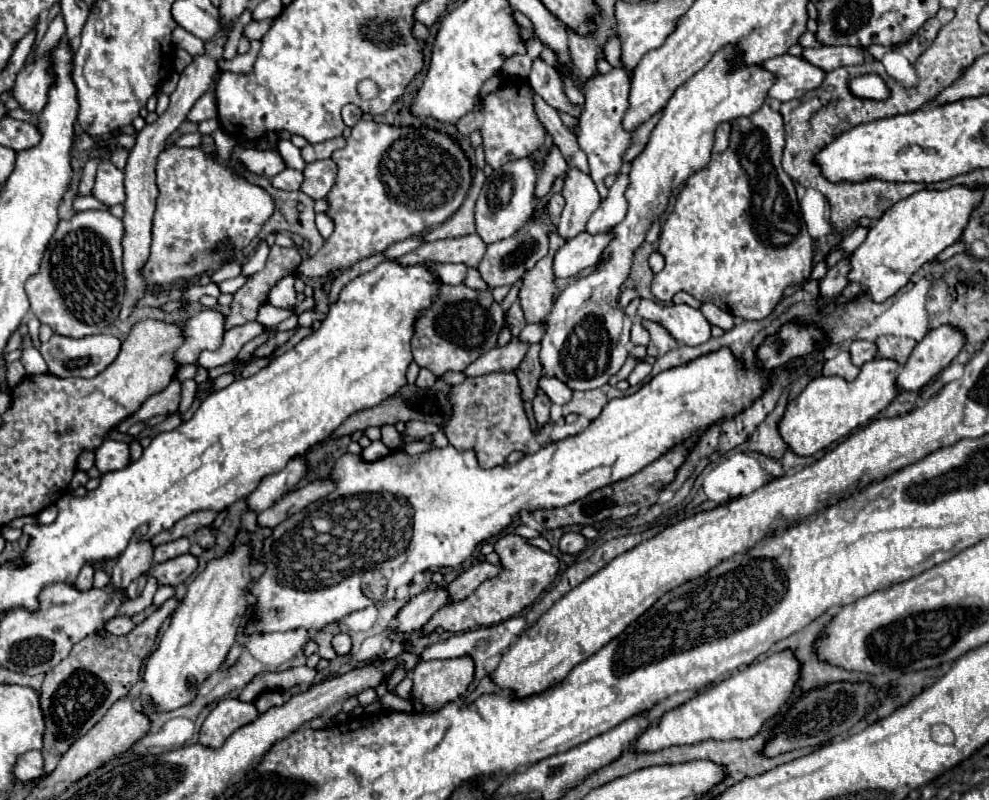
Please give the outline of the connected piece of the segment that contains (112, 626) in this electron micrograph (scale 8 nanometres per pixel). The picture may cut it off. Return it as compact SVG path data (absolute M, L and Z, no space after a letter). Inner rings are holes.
M116 616L110 622L106 622L106 626L104 626L104 630L110 634L128 634L134 628L136 628L136 624L130 616Z

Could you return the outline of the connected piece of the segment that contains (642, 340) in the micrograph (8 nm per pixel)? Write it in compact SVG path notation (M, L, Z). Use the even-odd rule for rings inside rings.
M634 322L634 326L632 326L632 342L634 344L644 344L644 346L650 342L650 334L640 322Z

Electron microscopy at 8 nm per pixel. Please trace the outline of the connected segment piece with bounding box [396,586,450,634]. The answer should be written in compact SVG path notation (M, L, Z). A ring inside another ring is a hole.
M446 586L430 588L422 594L410 598L410 602L406 602L402 606L402 610L398 612L398 628L396 630L402 634L410 634L412 630L422 628L434 616L434 612L438 612L448 602L450 602L450 594L448 594Z

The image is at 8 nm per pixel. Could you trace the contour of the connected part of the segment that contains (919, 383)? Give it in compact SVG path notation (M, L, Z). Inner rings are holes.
M940 326L930 330L922 342L916 344L908 362L898 374L900 390L920 390L934 376L938 376L962 350L966 334L956 326Z

